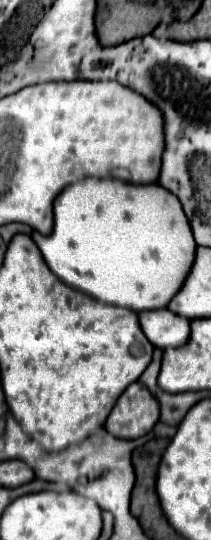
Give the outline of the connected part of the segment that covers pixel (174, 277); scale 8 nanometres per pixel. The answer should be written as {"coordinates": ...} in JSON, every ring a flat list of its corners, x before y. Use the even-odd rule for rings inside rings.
{"coordinates":[[83,178,67,186,53,204,55,226,49,236,33,232,33,242,39,246,49,270,67,286,85,292,87,296,129,308,135,312,165,308,167,302,183,286,195,260,195,240,183,208,171,192,157,184,127,184,113,178]]}

